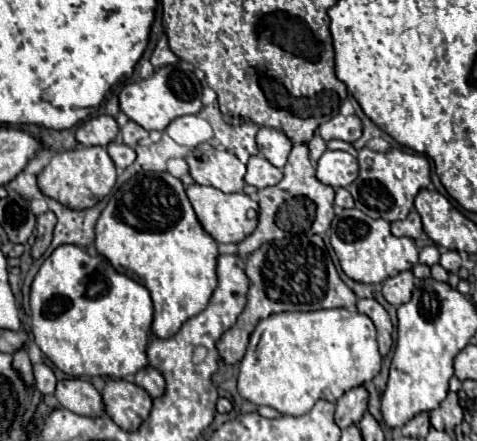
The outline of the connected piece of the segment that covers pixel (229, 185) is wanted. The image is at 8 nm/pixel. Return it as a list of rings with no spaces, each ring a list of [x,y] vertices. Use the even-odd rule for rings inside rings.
[[[209,144],[197,146],[185,158],[189,164],[189,174],[197,184],[213,186],[221,192],[243,192],[245,186],[245,166],[235,154],[227,150],[215,150]]]

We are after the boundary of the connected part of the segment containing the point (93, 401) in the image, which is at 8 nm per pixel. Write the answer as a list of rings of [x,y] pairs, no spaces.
[[[71,378],[71,380],[57,382],[55,398],[63,408],[67,408],[79,416],[89,416],[89,418],[105,416],[103,398],[93,388],[93,384],[87,380]]]

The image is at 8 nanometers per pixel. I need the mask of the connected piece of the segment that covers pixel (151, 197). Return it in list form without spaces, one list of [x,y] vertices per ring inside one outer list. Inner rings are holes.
[[[143,172],[127,180],[107,202],[95,224],[95,248],[105,256],[111,266],[143,284],[155,304],[155,316],[151,332],[155,338],[171,338],[179,328],[199,314],[211,300],[213,290],[217,288],[217,242],[203,230],[193,212],[191,202],[185,196],[185,188],[179,178],[169,176],[169,172]]]

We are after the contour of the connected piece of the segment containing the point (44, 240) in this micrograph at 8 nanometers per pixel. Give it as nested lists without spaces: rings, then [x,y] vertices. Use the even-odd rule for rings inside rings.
[[[45,212],[45,214],[37,216],[37,238],[35,238],[35,244],[31,246],[31,258],[33,260],[41,258],[43,252],[49,248],[55,222],[57,222],[57,218],[53,216],[53,212]]]

